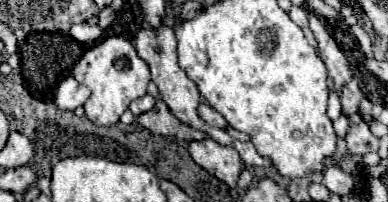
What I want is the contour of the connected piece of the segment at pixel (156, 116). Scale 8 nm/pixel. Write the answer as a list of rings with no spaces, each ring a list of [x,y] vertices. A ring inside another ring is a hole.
[[[162,99],[156,101],[156,105],[152,107],[152,111],[142,113],[142,115],[138,117],[138,121],[140,121],[142,127],[150,129],[152,133],[172,135],[172,137],[176,137],[176,139],[180,139],[180,141],[188,141],[188,143],[194,141],[194,139],[200,141],[200,139],[206,137],[206,133],[202,133],[202,131],[198,131],[198,129],[192,129],[192,127],[184,125],[182,121],[178,121],[178,119],[172,115],[172,111],[168,111],[168,105],[166,105]]]

